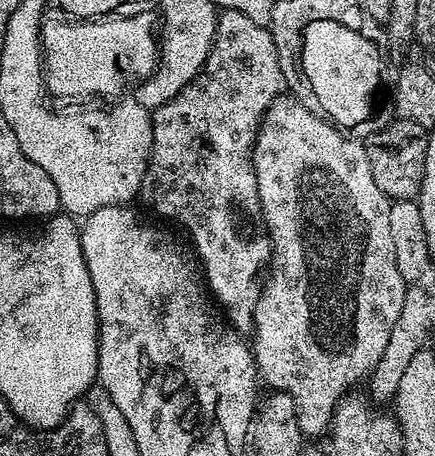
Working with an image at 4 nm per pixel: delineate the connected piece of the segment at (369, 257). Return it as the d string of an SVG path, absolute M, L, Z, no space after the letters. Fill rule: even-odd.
M281 96L272 101L260 122L260 129L256 132L251 159L256 173L256 187L260 201L258 214L272 242L272 261L267 271L268 279L266 274L252 317L251 337L253 338L250 338L252 357L256 359L256 368L263 385L265 382L266 385L272 386L268 388L273 391L289 394L292 397L298 412L298 426L302 428L305 439L312 440L319 434L329 433L336 405L349 392L355 391L359 387L356 385L360 381L363 383L372 373L379 357L385 351L390 332L393 331L402 310L406 283L402 272L398 272L398 260L394 260L394 239L390 232L392 202L381 192L378 184L374 184L374 172L370 172L370 160L366 156L364 142L345 134L340 127L333 126L327 117L321 116L311 105L301 102L295 96Z

